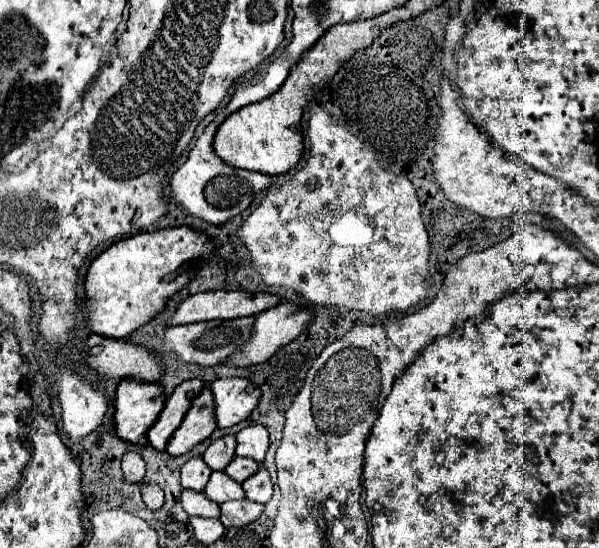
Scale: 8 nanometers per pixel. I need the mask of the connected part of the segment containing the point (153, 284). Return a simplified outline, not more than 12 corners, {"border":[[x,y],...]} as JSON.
{"border":[[140,232],[90,264],[90,334],[124,338],[188,284],[212,242]]}

